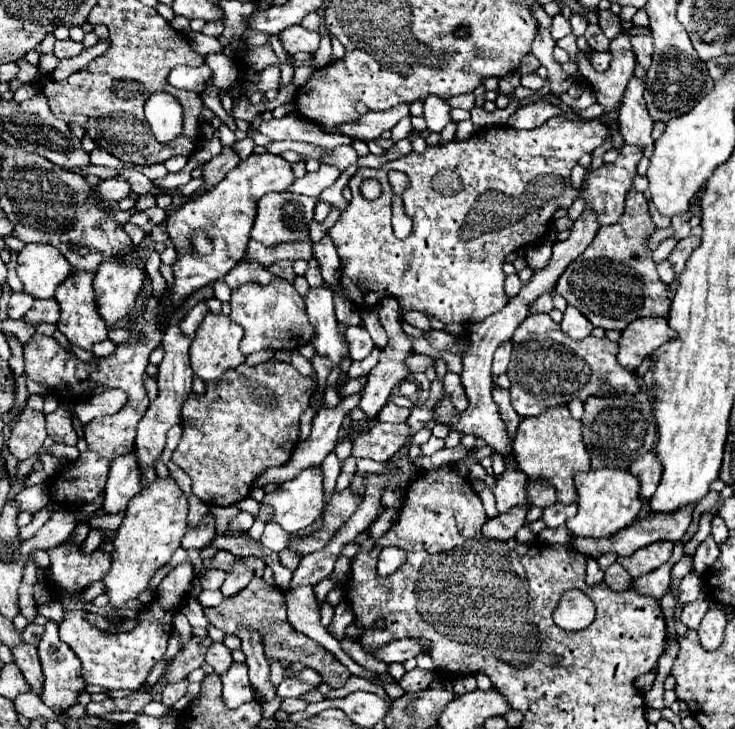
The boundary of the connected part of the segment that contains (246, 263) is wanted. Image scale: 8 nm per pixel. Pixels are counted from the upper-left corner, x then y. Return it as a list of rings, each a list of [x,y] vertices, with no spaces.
[[[242,258],[224,276],[224,282],[234,290],[234,288],[238,288],[238,284],[270,284],[270,280],[274,280],[274,278],[276,276],[272,272],[268,272],[266,268],[262,268],[262,264],[258,264],[256,260]]]

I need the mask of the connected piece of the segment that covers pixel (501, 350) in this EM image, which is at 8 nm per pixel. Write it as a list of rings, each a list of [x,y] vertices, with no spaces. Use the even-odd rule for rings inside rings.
[[[504,342],[498,346],[496,354],[494,354],[494,364],[492,364],[492,374],[500,376],[506,372],[508,362],[510,362],[510,352],[512,352],[512,342]]]

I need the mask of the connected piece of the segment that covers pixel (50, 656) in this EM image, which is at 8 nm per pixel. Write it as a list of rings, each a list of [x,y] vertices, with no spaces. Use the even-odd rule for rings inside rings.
[[[48,620],[44,626],[44,636],[38,644],[38,656],[40,656],[40,664],[44,670],[44,692],[42,692],[42,702],[46,706],[50,706],[54,712],[62,712],[68,706],[76,704],[76,696],[80,690],[84,690],[86,682],[80,676],[80,660],[78,656],[72,652],[72,648],[60,640],[58,636],[58,622]]]

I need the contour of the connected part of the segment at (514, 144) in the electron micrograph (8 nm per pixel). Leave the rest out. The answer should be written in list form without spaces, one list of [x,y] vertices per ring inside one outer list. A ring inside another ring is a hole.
[[[554,116],[554,118],[546,120],[542,126],[532,128],[532,130],[518,130],[518,128],[512,128],[512,126],[496,126],[496,128],[488,128],[488,130],[474,132],[466,142],[452,140],[452,142],[446,142],[446,144],[430,144],[430,146],[426,146],[426,152],[424,152],[424,154],[410,152],[410,154],[406,154],[406,156],[402,156],[402,158],[396,158],[396,160],[386,162],[386,164],[380,166],[380,168],[360,168],[360,170],[350,178],[350,182],[348,182],[348,186],[350,186],[350,190],[352,190],[352,202],[350,202],[348,210],[346,210],[344,214],[340,214],[338,222],[328,230],[328,234],[330,234],[332,240],[334,240],[334,246],[336,246],[336,250],[338,250],[338,256],[340,256],[340,286],[348,292],[348,298],[352,298],[360,308],[372,308],[380,298],[384,298],[384,296],[394,296],[394,298],[400,302],[402,312],[406,312],[406,310],[418,310],[418,312],[424,312],[424,314],[432,314],[432,316],[436,316],[440,322],[444,322],[446,326],[448,326],[448,324],[478,324],[478,322],[482,322],[484,318],[488,318],[488,316],[492,316],[494,312],[502,310],[502,308],[506,306],[506,302],[508,302],[508,296],[506,296],[506,292],[504,292],[504,278],[506,278],[506,274],[502,272],[502,264],[504,264],[504,260],[506,260],[506,254],[510,254],[510,252],[514,252],[514,250],[520,250],[520,248],[524,248],[524,246],[534,246],[534,244],[542,242],[542,240],[548,236],[548,230],[550,230],[548,222],[552,220],[552,216],[554,216],[556,210],[560,210],[560,208],[568,210],[568,208],[572,206],[572,202],[574,202],[576,198],[582,196],[584,202],[586,202],[586,208],[594,208],[594,214],[598,216],[598,224],[600,224],[600,226],[616,224],[616,222],[620,220],[622,208],[624,208],[624,200],[626,200],[626,194],[628,194],[628,190],[632,188],[634,176],[638,174],[636,168],[638,168],[638,162],[640,162],[640,158],[642,158],[642,150],[640,150],[640,148],[634,148],[634,146],[624,144],[624,146],[620,148],[620,158],[618,158],[614,164],[604,164],[602,168],[590,172],[590,174],[588,174],[588,180],[586,180],[586,184],[584,184],[582,188],[574,188],[574,186],[572,186],[572,180],[570,180],[572,168],[578,164],[578,160],[580,160],[584,154],[592,154],[592,152],[604,142],[604,138],[606,138],[606,126],[600,124],[600,122],[596,122],[596,120],[592,120],[592,122],[572,122],[572,120],[566,120],[566,118],[562,118],[562,116]],[[502,136],[506,138],[506,148],[500,148],[500,142],[498,142]],[[388,170],[402,170],[402,172],[406,172],[408,178],[410,178],[410,188],[404,192],[402,200],[404,200],[404,212],[406,212],[406,216],[412,220],[414,226],[412,226],[412,234],[410,234],[408,238],[404,238],[404,240],[398,240],[398,238],[394,236],[392,224],[390,224],[390,220],[392,220],[392,188],[390,188],[390,184],[388,184]],[[368,178],[378,180],[380,186],[382,186],[382,194],[380,194],[380,198],[376,198],[376,200],[368,200],[368,198],[364,198],[362,192],[360,192],[362,182],[368,180]],[[352,284],[356,284],[356,286],[360,288],[362,296],[352,296]]]

